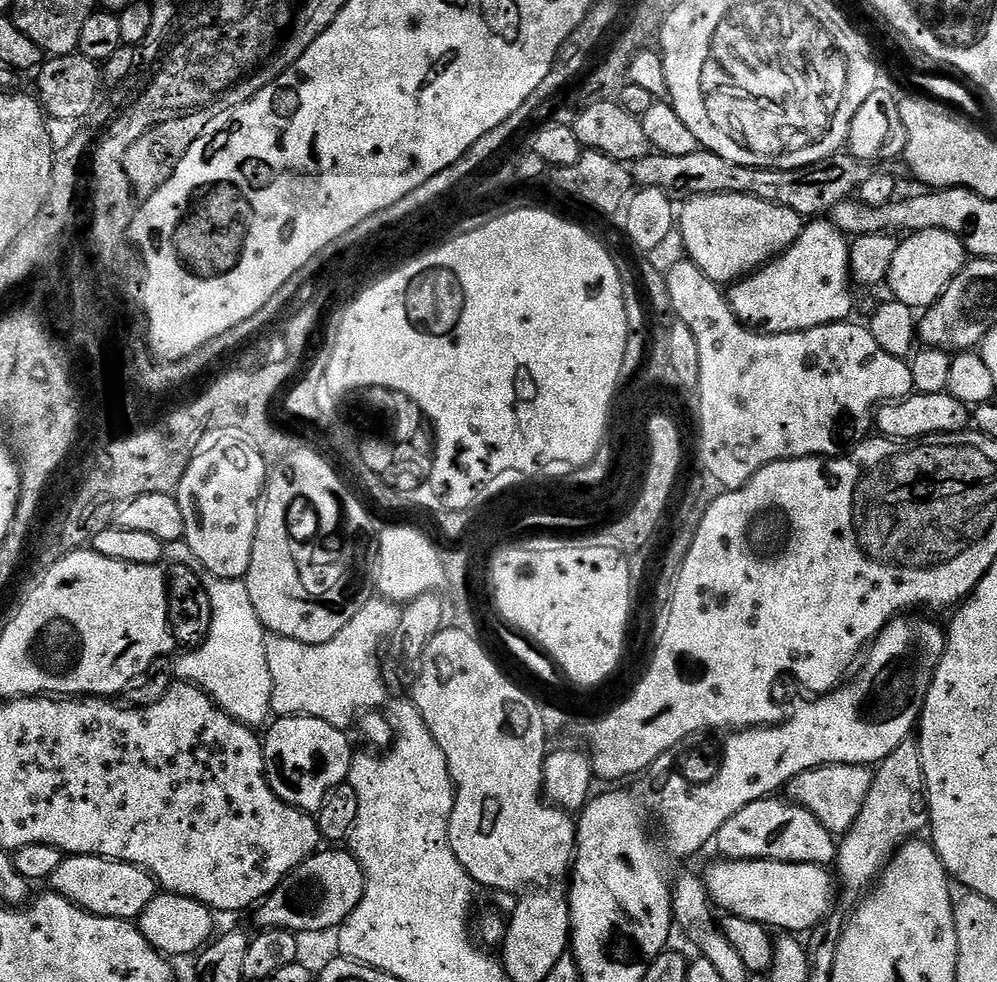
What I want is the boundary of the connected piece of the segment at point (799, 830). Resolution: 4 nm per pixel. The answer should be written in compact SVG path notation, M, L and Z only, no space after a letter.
M765 798L747 804L745 808L738 810L738 814L734 814L734 818L727 820L714 841L715 847L720 847L719 855L730 860L789 860L795 864L831 865L835 861L838 847L832 833L804 805L793 804L787 798L776 799L780 798Z

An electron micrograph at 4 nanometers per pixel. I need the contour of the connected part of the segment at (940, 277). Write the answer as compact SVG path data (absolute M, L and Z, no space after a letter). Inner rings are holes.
M922 230L905 235L899 241L894 250L894 262L890 262L890 270L886 281L886 288L889 288L891 295L906 306L910 306L914 310L927 310L931 304L938 302L938 298L942 298L942 294L946 290L946 286L950 286L950 282L954 282L956 275L964 269L966 263L966 253L964 244L954 234L950 234L946 230Z

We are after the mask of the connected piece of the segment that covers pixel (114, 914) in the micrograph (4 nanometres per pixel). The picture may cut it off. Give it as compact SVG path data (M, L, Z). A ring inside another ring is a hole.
M65 855L62 866L54 870L50 888L96 916L130 921L135 921L158 894L156 879L145 868L121 860L107 860L105 856Z

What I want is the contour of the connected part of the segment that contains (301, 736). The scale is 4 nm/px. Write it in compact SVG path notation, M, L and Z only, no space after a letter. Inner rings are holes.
M282 716L275 721L277 724L262 740L262 759L264 775L268 778L268 785L278 794L278 798L285 800L290 806L300 808L309 814L315 814L322 806L322 798L334 790L334 786L345 783L348 771L352 765L354 748L348 745L348 740L341 729L330 726L330 722L322 722L318 718L309 716Z

